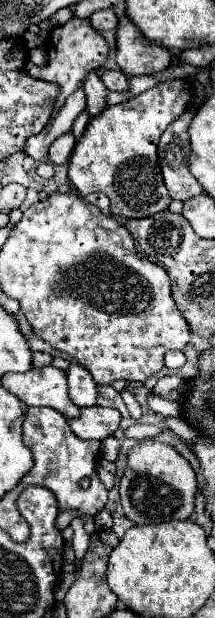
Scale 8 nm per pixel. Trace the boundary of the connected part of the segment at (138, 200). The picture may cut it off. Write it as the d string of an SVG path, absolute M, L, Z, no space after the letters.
M169 79L127 103L105 107L105 111L89 119L85 133L71 153L69 181L81 195L95 191L105 193L111 199L111 213L115 217L139 219L165 211L171 197L159 169L157 145L165 127L187 109L191 97L191 79Z

